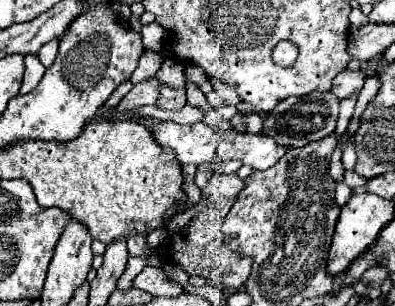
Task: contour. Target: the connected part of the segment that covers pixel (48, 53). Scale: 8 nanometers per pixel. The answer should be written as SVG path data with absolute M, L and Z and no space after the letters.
M53 41L53 43L47 43L45 47L41 47L39 51L37 51L37 55L39 55L39 61L45 65L45 67L49 67L53 61L55 61L55 55L57 55L57 41Z

